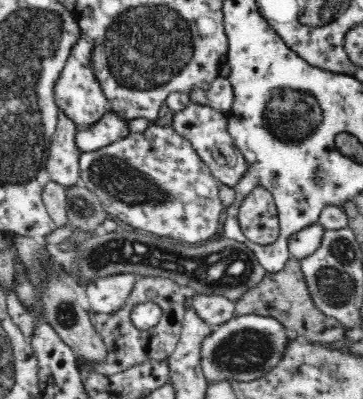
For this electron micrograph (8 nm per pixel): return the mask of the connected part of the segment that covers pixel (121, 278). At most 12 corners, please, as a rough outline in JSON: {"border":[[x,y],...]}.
{"border":[[115,274],[87,284],[95,312],[113,314],[133,294],[135,276]]}

